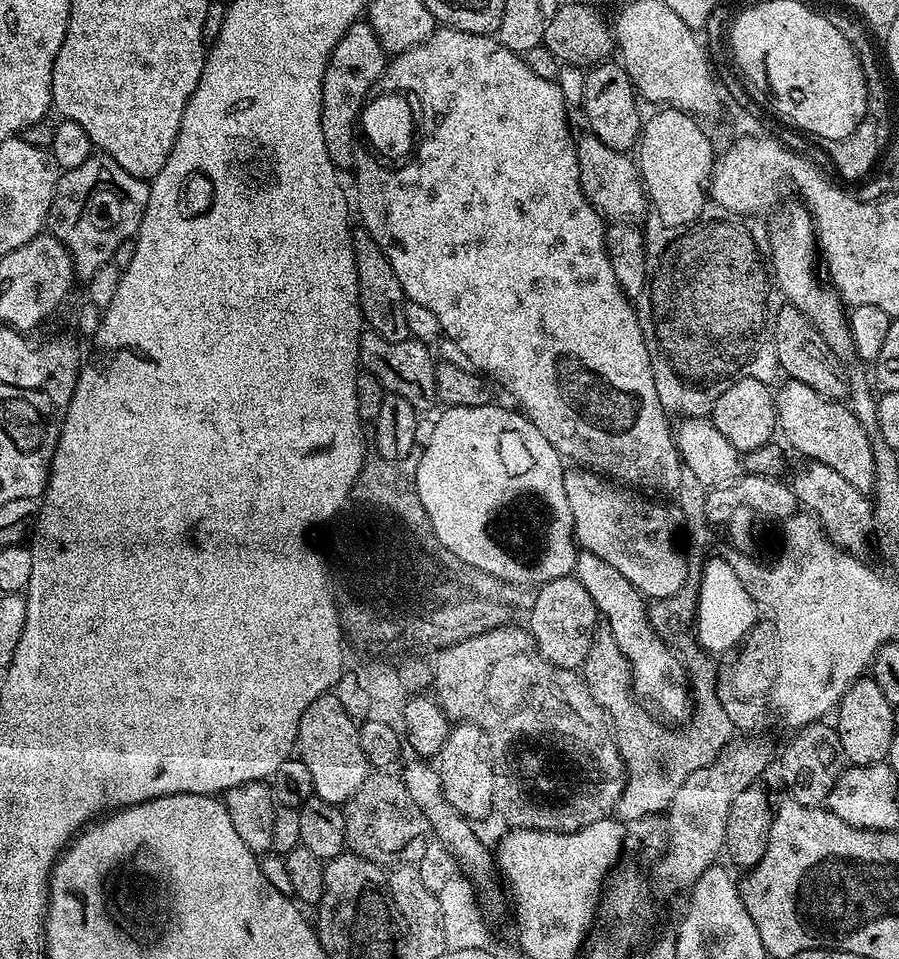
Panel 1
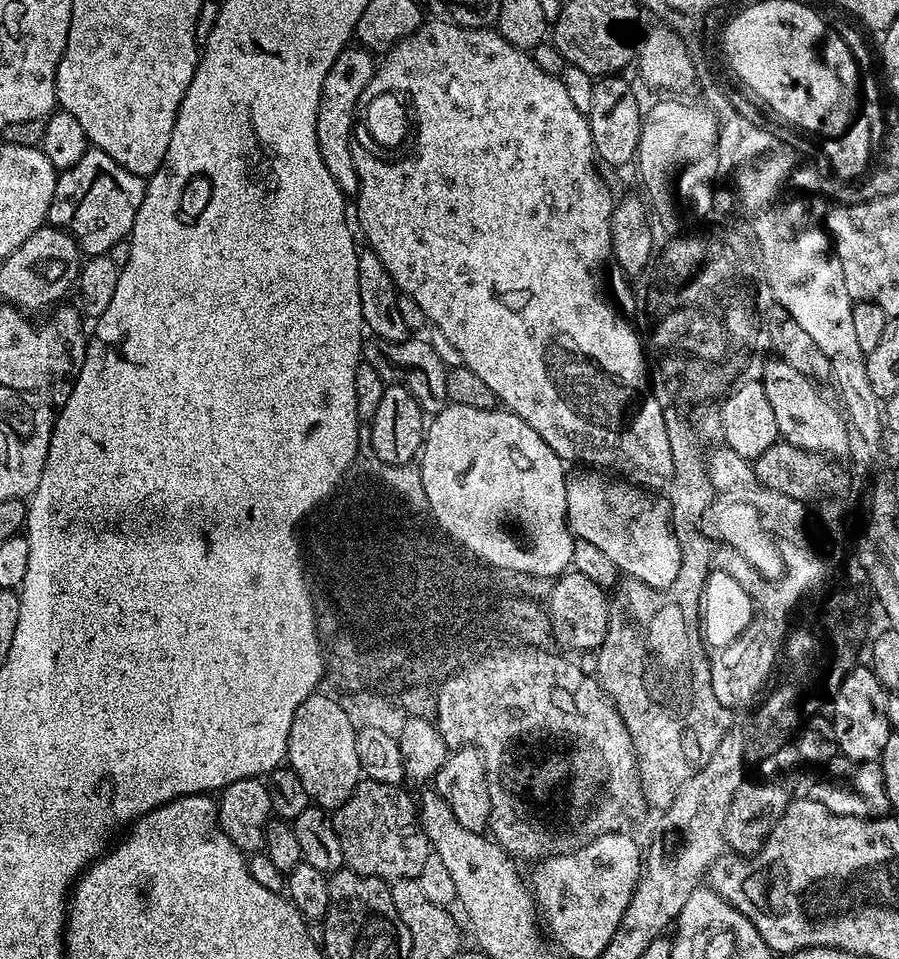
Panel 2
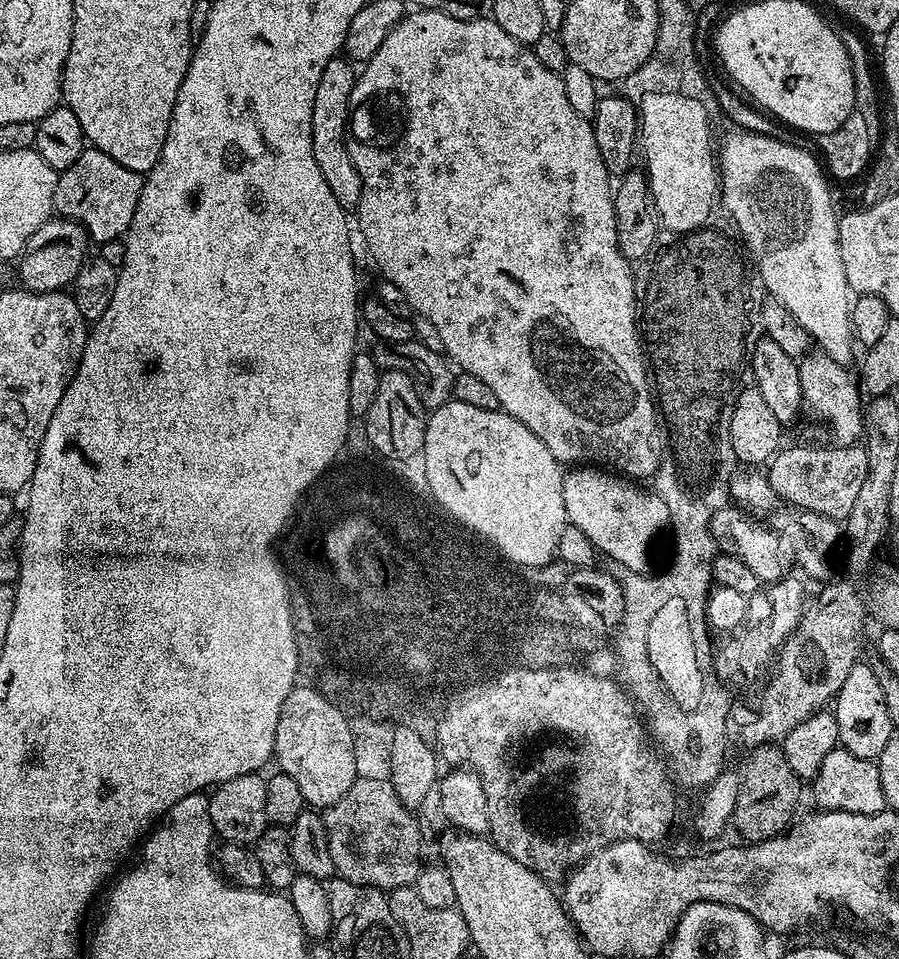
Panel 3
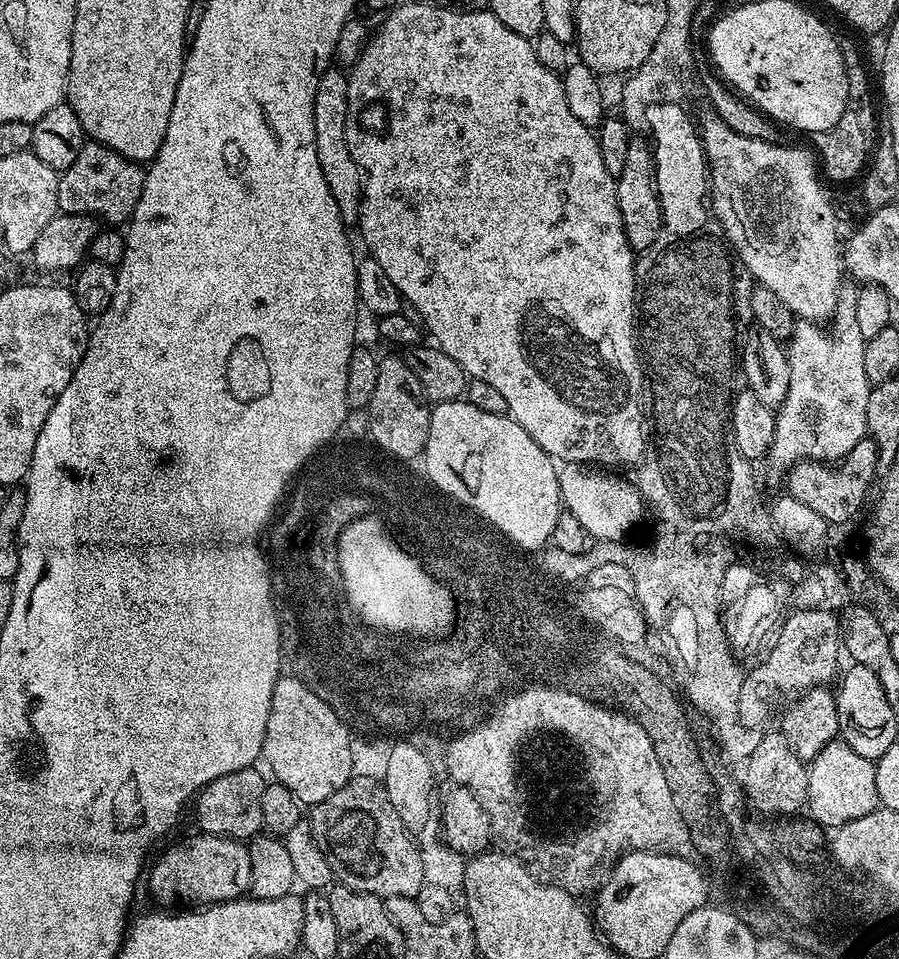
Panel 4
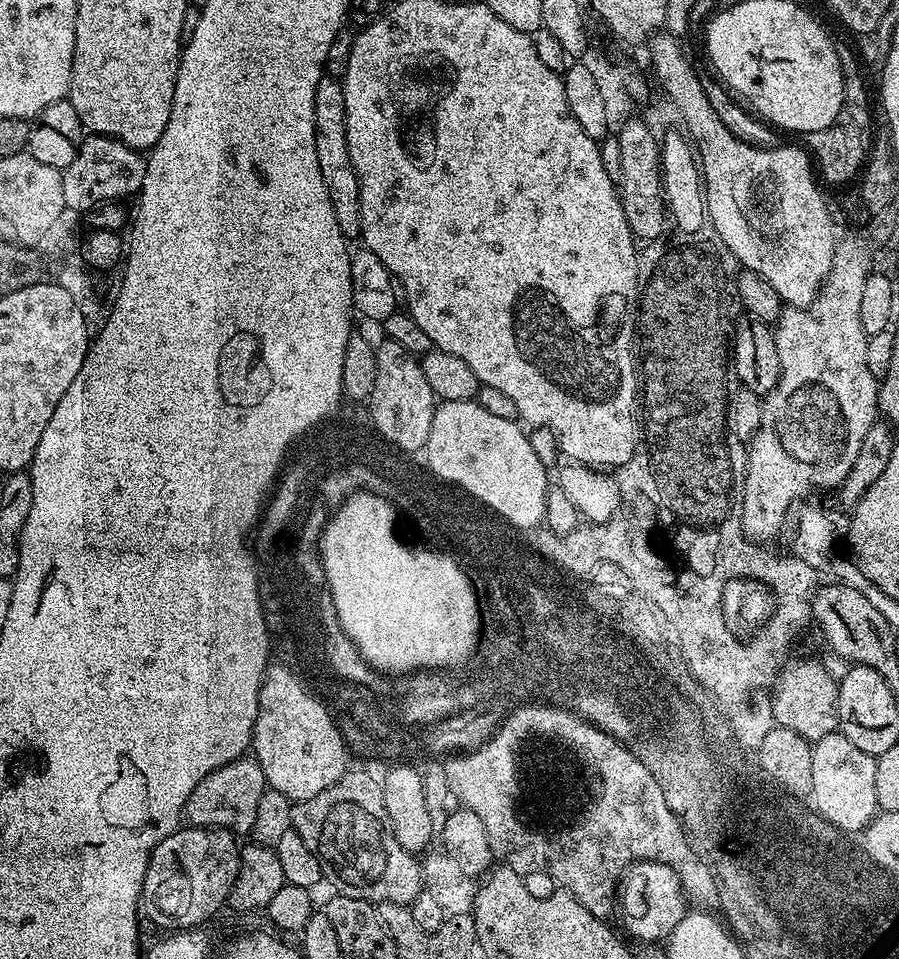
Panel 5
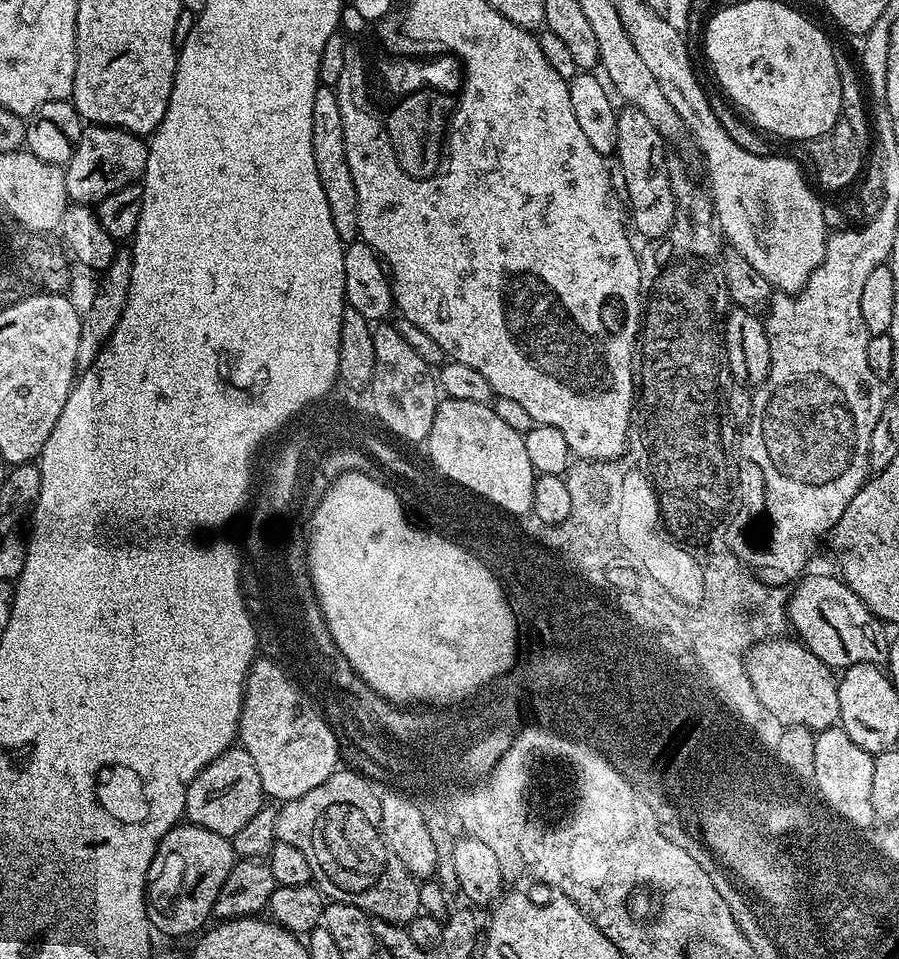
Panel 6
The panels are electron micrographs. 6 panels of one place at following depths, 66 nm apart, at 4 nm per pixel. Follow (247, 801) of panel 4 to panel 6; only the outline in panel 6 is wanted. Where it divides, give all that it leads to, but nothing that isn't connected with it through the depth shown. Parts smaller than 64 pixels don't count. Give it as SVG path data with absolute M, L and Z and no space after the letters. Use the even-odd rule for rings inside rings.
M233 746L192 779L184 803L184 816L191 823L230 838L238 834L238 830L242 830L242 826L246 826L246 822L250 822L265 804L262 778L258 778L254 758L250 758L244 748Z

